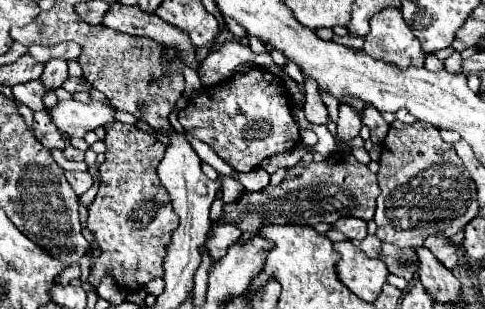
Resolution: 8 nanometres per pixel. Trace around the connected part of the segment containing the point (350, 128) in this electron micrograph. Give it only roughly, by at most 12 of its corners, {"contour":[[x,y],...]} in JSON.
{"contour":[[340,105],[338,135],[354,139],[362,127],[358,111]]}

